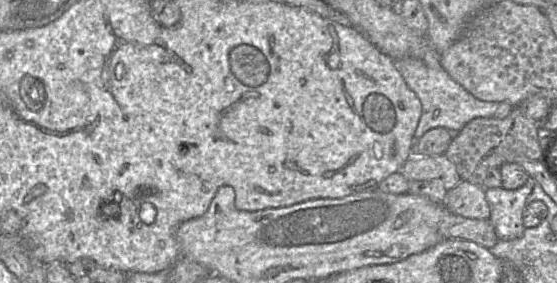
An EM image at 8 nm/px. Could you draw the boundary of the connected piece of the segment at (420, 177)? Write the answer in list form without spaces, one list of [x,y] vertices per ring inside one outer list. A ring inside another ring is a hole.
[[[444,154],[438,156],[410,156],[400,172],[408,181],[439,180],[448,191],[461,182],[455,165]]]

